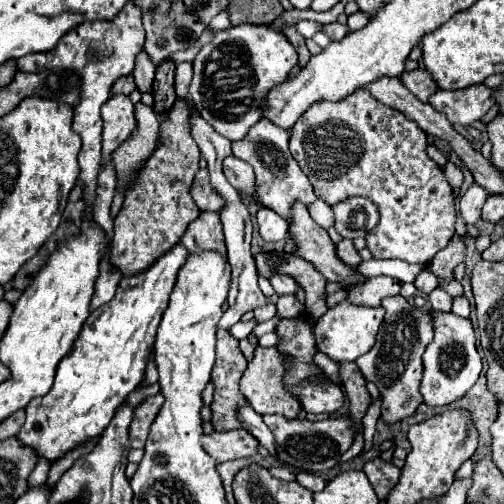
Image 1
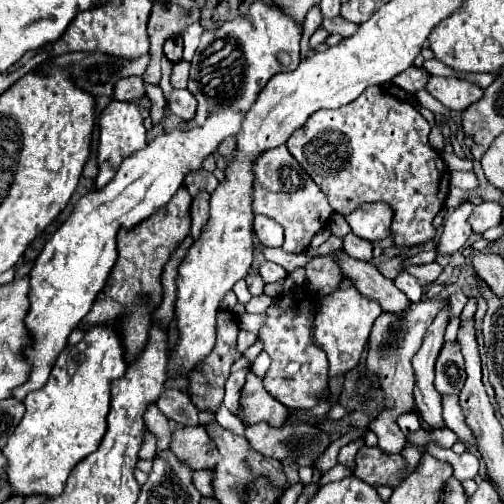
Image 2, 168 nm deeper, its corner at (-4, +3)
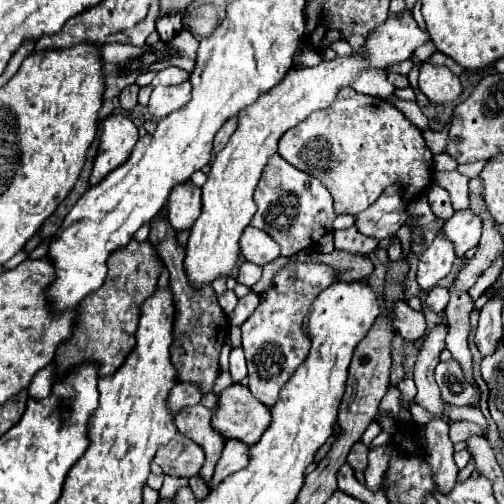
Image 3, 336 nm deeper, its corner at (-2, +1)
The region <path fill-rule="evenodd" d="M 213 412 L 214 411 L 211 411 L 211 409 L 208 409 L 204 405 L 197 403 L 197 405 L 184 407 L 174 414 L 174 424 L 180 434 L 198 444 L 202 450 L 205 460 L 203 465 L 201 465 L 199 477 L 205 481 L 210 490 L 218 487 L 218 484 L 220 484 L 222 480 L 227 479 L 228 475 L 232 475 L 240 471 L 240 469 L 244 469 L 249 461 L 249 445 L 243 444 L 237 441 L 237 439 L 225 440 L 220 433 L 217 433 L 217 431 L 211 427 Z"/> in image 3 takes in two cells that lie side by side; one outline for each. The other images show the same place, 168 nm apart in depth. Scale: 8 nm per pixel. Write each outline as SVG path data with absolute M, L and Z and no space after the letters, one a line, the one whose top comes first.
M197 403L197 405L184 407L174 414L174 424L180 434L198 444L202 450L205 460L201 465L199 477L206 484L210 482L225 443L222 435L211 427L213 412Z
M237 439L225 440L221 457L216 463L210 482L207 483L208 489L218 487L218 484L227 479L228 475L232 475L248 465L248 448L249 445L243 444Z

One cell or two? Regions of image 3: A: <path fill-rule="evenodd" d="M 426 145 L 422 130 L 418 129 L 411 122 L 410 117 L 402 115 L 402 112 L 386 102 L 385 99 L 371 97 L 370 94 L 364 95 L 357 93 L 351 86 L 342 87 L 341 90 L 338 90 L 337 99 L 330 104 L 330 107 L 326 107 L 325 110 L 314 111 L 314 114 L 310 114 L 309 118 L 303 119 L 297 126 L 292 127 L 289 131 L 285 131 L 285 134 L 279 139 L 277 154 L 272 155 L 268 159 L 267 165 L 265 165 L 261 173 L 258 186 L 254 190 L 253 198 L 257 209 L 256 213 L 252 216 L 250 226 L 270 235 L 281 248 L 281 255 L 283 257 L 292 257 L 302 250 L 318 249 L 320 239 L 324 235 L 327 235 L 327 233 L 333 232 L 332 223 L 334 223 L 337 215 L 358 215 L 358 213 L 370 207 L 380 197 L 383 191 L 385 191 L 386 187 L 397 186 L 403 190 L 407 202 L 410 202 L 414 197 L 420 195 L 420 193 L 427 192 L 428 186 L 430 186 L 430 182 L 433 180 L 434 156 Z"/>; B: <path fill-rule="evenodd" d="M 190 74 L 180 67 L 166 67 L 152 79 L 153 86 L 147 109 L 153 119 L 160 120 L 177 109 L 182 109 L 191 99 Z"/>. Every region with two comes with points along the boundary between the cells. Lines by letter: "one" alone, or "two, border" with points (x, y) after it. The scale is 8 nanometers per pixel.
A: two, border (276, 154), (298, 169), (315, 176), (329, 190), (332, 206), (337, 214)
B: two, border (188, 80), (183, 80), (178, 84), (158, 84), (153, 87)

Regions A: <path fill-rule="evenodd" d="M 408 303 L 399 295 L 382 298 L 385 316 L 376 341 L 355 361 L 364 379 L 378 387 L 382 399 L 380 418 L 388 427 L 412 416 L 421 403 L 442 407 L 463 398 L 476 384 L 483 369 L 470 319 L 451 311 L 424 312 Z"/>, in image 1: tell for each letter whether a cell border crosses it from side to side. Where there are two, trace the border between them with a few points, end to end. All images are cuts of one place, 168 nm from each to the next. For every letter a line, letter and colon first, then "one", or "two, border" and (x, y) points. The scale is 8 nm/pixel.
A: two, border (432, 313), (433, 336), (422, 354), (422, 376), (419, 392), (423, 402)

